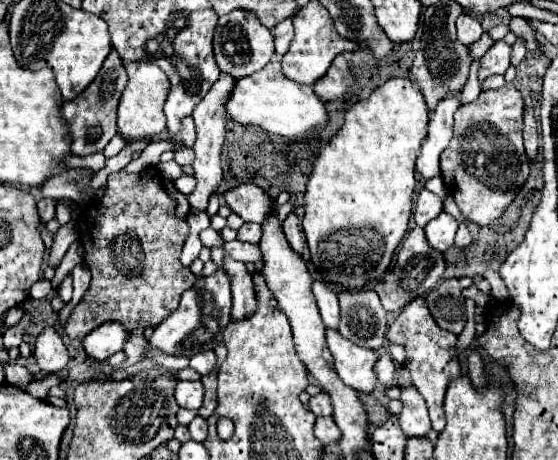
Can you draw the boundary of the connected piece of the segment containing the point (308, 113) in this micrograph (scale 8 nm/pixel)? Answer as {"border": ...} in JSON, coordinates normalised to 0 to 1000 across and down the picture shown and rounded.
{"border":[[[496,124],[468,154],[425,172],[410,207],[410,220],[403,224],[403,241],[428,272],[468,276],[486,293],[511,298],[539,293],[550,280],[586,267],[586,241],[579,220],[565,207],[565,198],[554,185],[539,185],[532,176],[514,172],[504,154],[504,133]]]}

